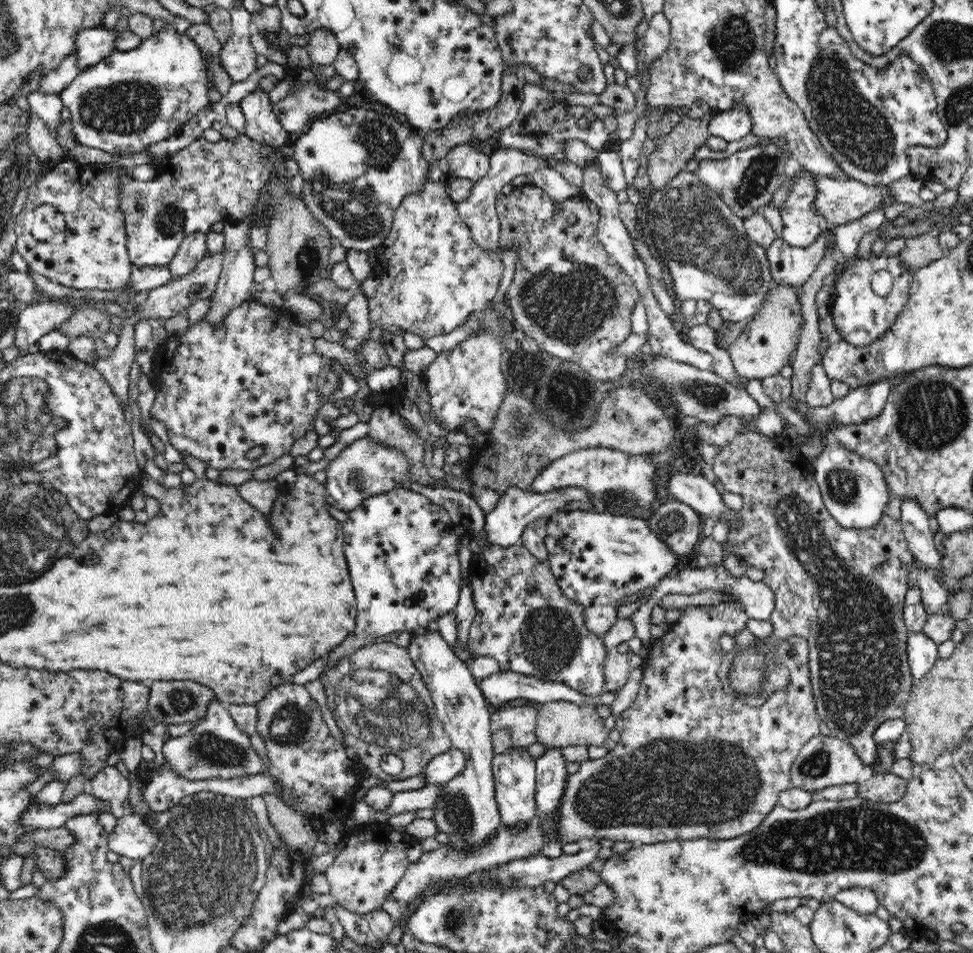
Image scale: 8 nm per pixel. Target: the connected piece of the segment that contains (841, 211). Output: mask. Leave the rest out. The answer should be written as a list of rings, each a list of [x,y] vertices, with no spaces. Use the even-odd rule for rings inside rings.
[[[814,175],[816,213],[822,215],[830,226],[844,225],[864,217],[876,210],[884,210],[884,207],[894,202],[891,190],[888,186],[868,186],[852,179],[834,179],[822,175]]]

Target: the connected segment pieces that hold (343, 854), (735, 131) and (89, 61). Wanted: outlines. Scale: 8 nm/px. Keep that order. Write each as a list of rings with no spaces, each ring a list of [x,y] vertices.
[[[393,830],[391,835],[374,834],[348,836],[341,851],[324,873],[330,883],[330,894],[338,905],[354,914],[364,914],[381,908],[391,890],[401,881],[410,861],[407,859],[406,830]]]
[[[732,109],[713,114],[707,126],[709,136],[718,136],[726,142],[742,140],[751,132],[751,118],[746,110]]]
[[[98,26],[79,30],[75,36],[78,68],[83,71],[89,66],[102,62],[103,58],[115,51],[116,38],[118,31],[115,28],[107,30],[106,27]]]

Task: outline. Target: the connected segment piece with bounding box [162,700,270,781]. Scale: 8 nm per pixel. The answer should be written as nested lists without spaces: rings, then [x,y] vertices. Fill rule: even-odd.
[[[214,700],[208,705],[204,722],[193,727],[185,735],[165,738],[162,750],[172,769],[178,775],[184,775],[186,779],[192,779],[192,781],[269,774],[270,763],[265,762],[266,758],[260,758],[256,754],[249,737],[240,731],[238,724],[228,713],[227,705]]]

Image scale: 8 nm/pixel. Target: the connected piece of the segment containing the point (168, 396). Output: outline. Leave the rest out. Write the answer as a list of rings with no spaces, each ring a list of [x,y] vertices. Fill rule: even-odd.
[[[249,298],[246,302],[242,302],[238,308],[232,308],[226,318],[222,320],[220,326],[211,326],[207,318],[202,318],[201,321],[192,324],[189,329],[181,334],[174,335],[165,345],[162,345],[158,351],[158,355],[153,358],[154,369],[151,376],[151,381],[157,394],[154,403],[149,412],[150,417],[156,417],[160,422],[163,422],[167,428],[168,440],[172,446],[181,453],[188,453],[188,455],[195,459],[200,459],[207,467],[216,468],[216,470],[223,471],[224,469],[234,470],[256,470],[262,466],[276,462],[280,456],[288,454],[290,447],[294,442],[302,440],[310,430],[313,430],[313,423],[318,410],[328,402],[328,398],[340,390],[341,380],[336,370],[332,368],[332,359],[321,356],[315,348],[315,339],[310,332],[307,322],[300,323],[282,309],[271,305],[264,305],[256,301],[254,298]],[[254,446],[263,446],[265,451],[259,458],[250,460],[246,454]]]

